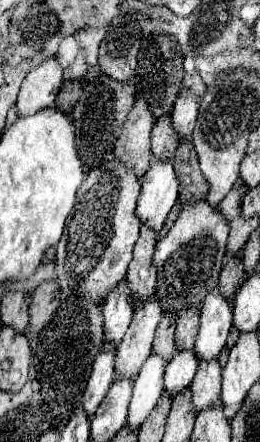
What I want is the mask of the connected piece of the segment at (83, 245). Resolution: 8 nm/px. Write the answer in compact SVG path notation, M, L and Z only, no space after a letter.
M106 159L88 173L78 189L78 199L64 227L64 235L56 245L56 279L64 291L86 293L94 301L102 301L126 277L140 229L140 219L136 219L136 203L140 199L138 181L132 175L132 167L118 159Z

